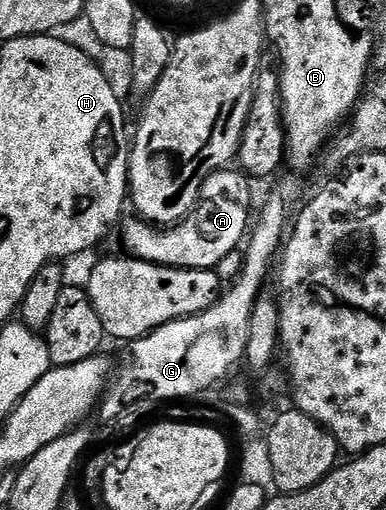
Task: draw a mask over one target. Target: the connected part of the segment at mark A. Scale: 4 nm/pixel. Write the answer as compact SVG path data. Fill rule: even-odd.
M235 170L235 171L231 171ZM242 170L215 171L205 181L201 202L186 219L162 228L142 217L131 217L123 227L123 247L132 259L162 267L209 271L218 268L248 238L253 223L251 183Z

